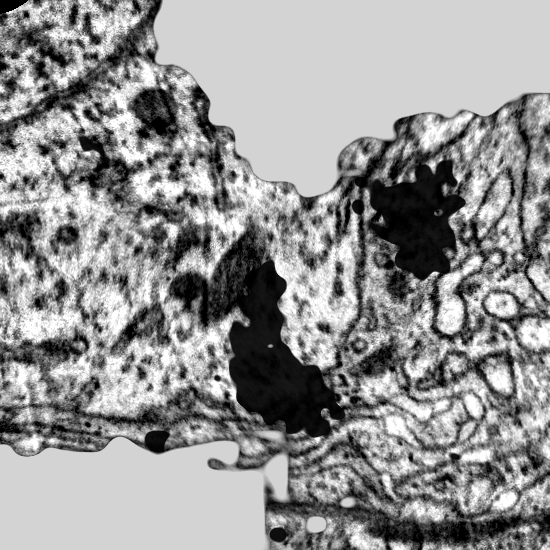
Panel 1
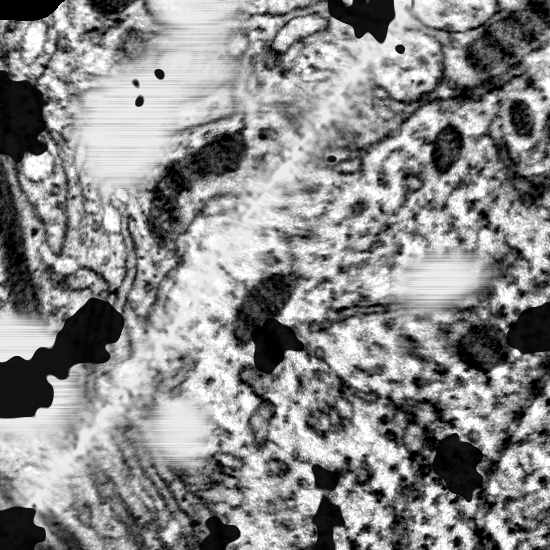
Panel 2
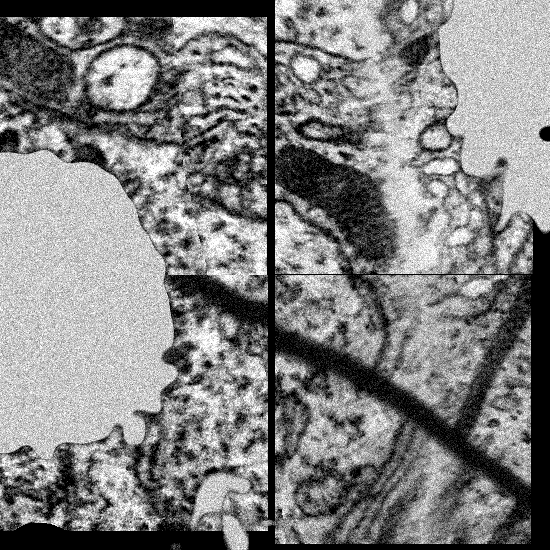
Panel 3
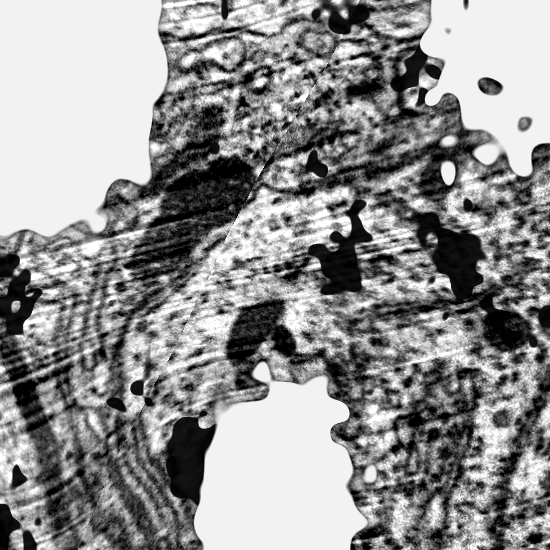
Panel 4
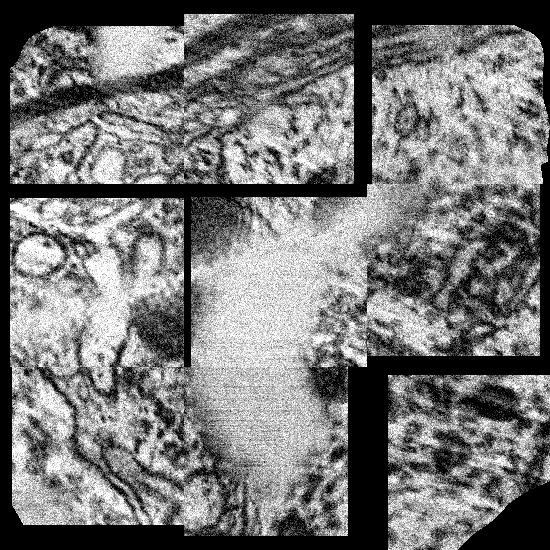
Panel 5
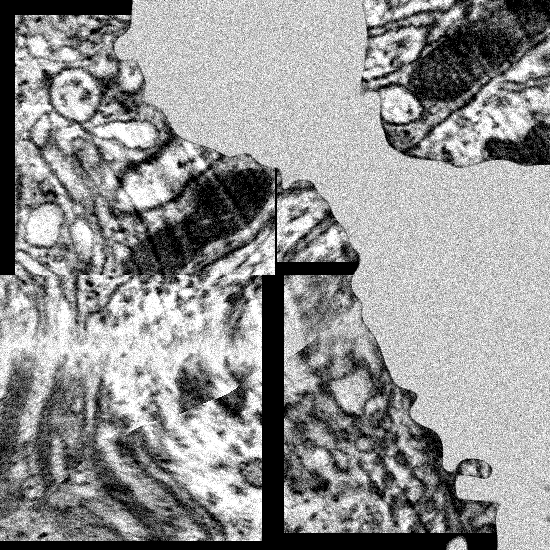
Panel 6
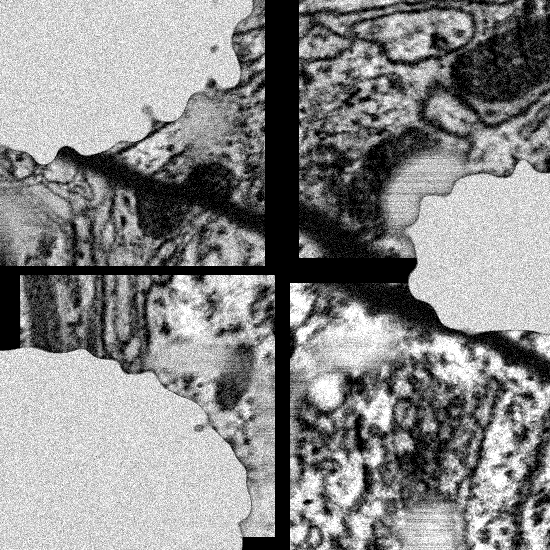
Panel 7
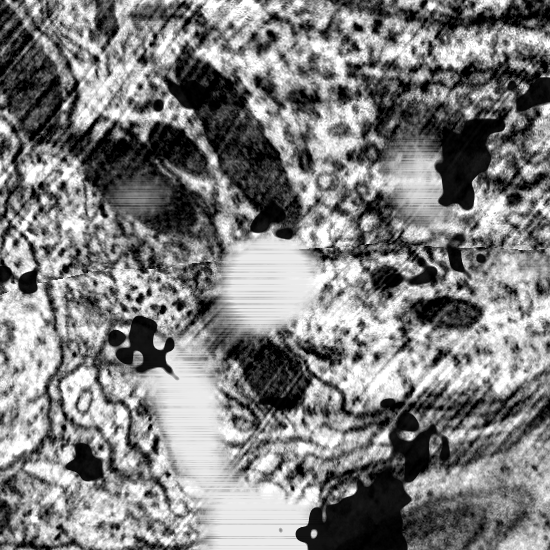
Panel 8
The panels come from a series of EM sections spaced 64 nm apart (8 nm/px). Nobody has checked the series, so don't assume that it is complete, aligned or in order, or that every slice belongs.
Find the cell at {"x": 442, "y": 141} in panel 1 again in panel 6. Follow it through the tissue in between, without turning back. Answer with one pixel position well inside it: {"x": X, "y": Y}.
{"x": 397, "y": 105}

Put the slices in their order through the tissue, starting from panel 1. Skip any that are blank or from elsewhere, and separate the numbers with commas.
1, 2, 3, 4, 5, 6, 7, 8

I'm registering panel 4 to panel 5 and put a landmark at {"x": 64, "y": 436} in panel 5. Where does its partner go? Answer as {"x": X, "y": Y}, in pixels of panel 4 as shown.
{"x": 281, "y": 16}

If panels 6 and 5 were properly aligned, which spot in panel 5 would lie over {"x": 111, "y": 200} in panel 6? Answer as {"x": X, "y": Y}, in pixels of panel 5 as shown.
{"x": 141, "y": 212}

